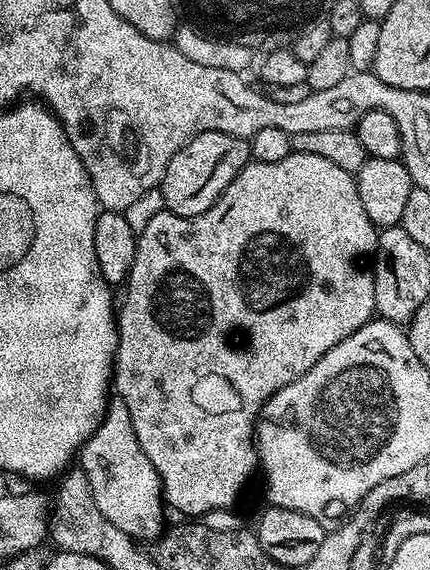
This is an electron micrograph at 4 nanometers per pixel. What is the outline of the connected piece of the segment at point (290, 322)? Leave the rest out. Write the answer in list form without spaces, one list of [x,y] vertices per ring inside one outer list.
[[[292,151],[289,157],[284,157],[281,161],[269,161],[268,163],[249,161],[240,169],[237,177],[233,177],[233,181],[223,190],[218,201],[209,209],[205,209],[205,213],[194,215],[193,217],[181,217],[165,209],[161,213],[157,213],[157,217],[153,217],[153,221],[149,221],[149,225],[145,225],[143,231],[138,232],[135,241],[133,265],[127,275],[125,284],[127,296],[124,297],[123,307],[121,303],[121,310],[117,315],[119,348],[115,351],[113,391],[118,398],[125,401],[126,407],[129,408],[129,421],[133,421],[133,433],[137,433],[137,441],[141,441],[141,449],[145,449],[145,457],[149,457],[149,461],[153,461],[153,469],[157,469],[159,480],[163,486],[163,498],[170,510],[172,507],[173,510],[180,511],[183,514],[180,516],[183,517],[202,517],[211,511],[221,511],[236,506],[234,503],[242,497],[243,490],[247,487],[247,482],[254,475],[257,475],[259,449],[255,442],[255,424],[259,422],[259,411],[269,401],[269,397],[273,393],[285,389],[285,385],[297,381],[297,377],[309,373],[309,369],[313,369],[313,365],[317,365],[317,361],[321,361],[321,357],[325,357],[325,353],[329,353],[329,349],[333,349],[333,345],[337,345],[341,341],[345,341],[345,337],[357,333],[357,329],[361,329],[361,325],[371,322],[373,316],[376,314],[375,272],[369,266],[369,260],[374,256],[378,245],[379,231],[375,223],[369,221],[369,213],[365,213],[365,208],[361,206],[361,197],[357,193],[354,174],[345,169],[340,169],[337,165],[333,165],[333,161],[325,161],[325,157],[313,157],[313,153],[301,153],[300,151]]]

